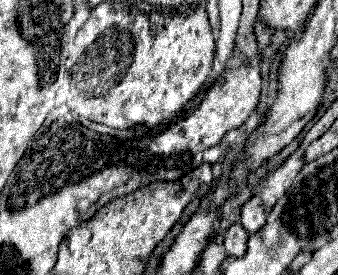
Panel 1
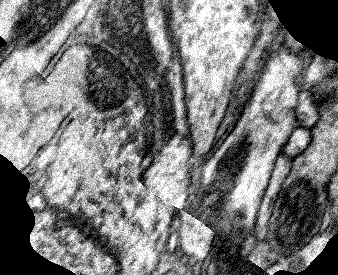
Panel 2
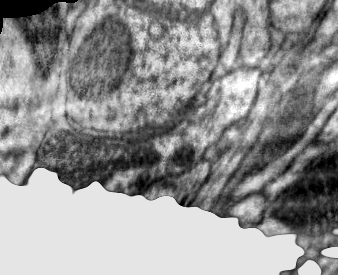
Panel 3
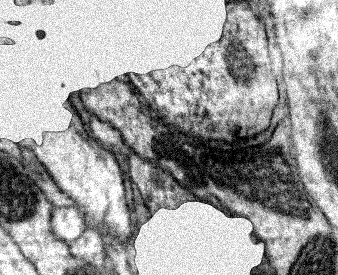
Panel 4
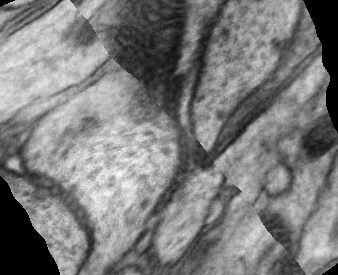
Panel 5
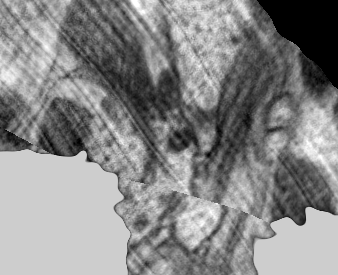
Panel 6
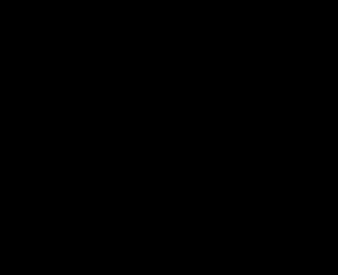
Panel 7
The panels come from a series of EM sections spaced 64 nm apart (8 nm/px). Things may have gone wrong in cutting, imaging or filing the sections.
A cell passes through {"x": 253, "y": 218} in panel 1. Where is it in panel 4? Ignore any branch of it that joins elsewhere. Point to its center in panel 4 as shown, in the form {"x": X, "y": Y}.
{"x": 67, "y": 224}

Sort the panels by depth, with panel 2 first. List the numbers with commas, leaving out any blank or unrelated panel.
2, 5, 4, 6, 3, 1

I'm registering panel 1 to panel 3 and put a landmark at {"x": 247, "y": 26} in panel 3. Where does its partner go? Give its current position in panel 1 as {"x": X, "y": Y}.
{"x": 241, "y": 19}

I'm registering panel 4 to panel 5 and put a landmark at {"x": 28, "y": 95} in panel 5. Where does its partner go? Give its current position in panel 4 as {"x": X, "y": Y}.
{"x": 288, "y": 18}

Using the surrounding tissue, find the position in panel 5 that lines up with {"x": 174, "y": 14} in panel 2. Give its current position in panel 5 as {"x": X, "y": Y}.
{"x": 214, "y": 38}

